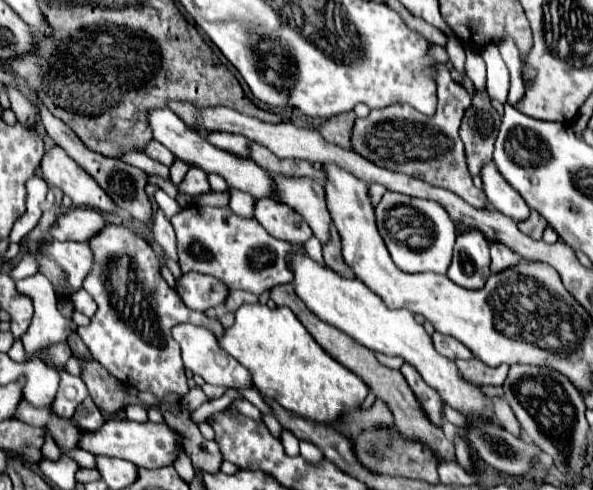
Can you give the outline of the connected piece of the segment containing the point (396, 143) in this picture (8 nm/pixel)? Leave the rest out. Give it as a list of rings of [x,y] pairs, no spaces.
[[[438,64],[436,82],[438,82],[438,110],[434,116],[422,116],[408,104],[394,104],[382,110],[372,110],[368,118],[364,120],[358,118],[354,124],[352,132],[354,150],[366,160],[372,160],[372,164],[388,168],[392,172],[418,176],[428,184],[446,188],[458,194],[468,204],[472,204],[474,208],[490,208],[484,192],[480,192],[472,184],[470,172],[466,168],[464,144],[458,136],[460,120],[466,108],[470,106],[472,98],[462,86],[458,86],[450,78],[450,72],[444,64]]]

